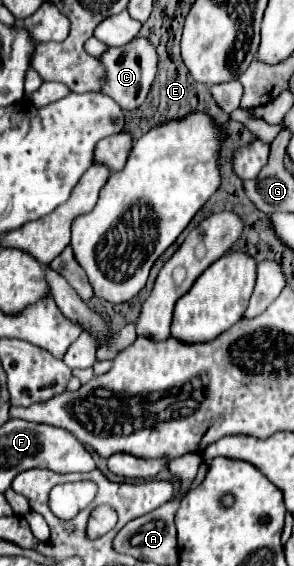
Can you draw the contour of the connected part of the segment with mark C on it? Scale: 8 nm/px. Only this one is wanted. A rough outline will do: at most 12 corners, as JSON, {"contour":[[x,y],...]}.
{"contour":[[150,38],[108,46],[102,94],[122,110],[146,100],[158,72]]}

